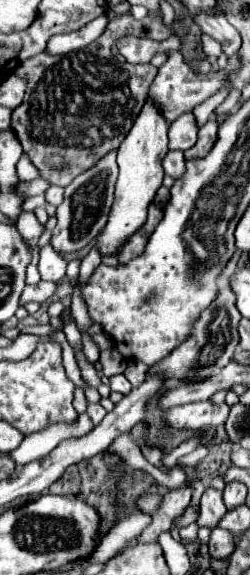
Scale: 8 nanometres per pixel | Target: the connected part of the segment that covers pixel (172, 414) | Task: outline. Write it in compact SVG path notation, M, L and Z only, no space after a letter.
M200 401L200 403L188 403L176 409L168 409L162 415L162 419L172 429L194 431L206 425L224 425L228 419L228 413L230 413L230 407L226 403L220 407L214 407L210 401Z

